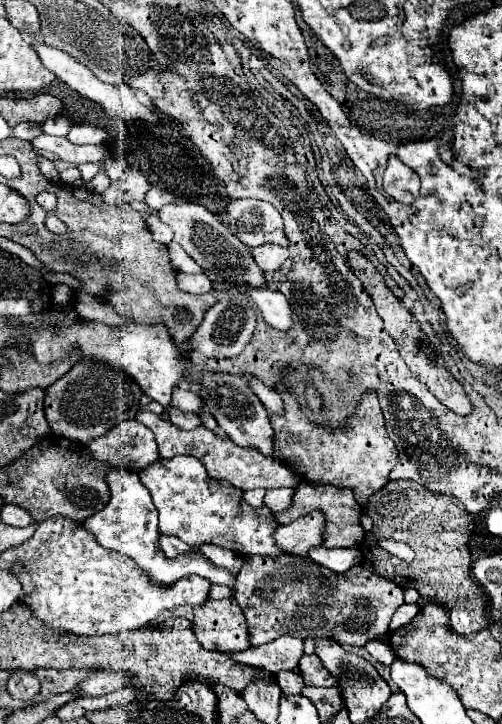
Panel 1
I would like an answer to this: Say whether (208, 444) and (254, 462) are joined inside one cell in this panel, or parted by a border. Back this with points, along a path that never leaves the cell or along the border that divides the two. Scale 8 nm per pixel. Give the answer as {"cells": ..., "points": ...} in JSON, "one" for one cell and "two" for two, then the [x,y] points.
{"cells":"one","points":[[223,447]]}

